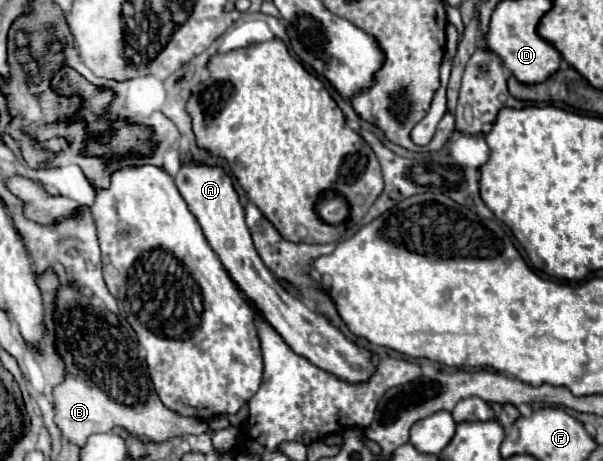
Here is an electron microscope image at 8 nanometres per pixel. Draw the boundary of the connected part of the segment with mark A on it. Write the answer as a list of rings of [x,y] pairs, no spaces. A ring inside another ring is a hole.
[[[186,164],[180,168],[174,178],[176,186],[186,200],[190,212],[196,216],[208,244],[218,254],[226,272],[238,284],[238,288],[256,304],[262,316],[276,328],[276,332],[286,340],[286,344],[300,356],[308,358],[318,368],[346,380],[346,382],[364,382],[374,372],[374,362],[370,356],[352,344],[338,328],[334,328],[324,316],[308,310],[300,298],[286,292],[286,288],[276,280],[276,276],[262,264],[248,226],[244,222],[244,210],[240,206],[238,194],[232,186],[230,176],[218,166],[200,166]]]

